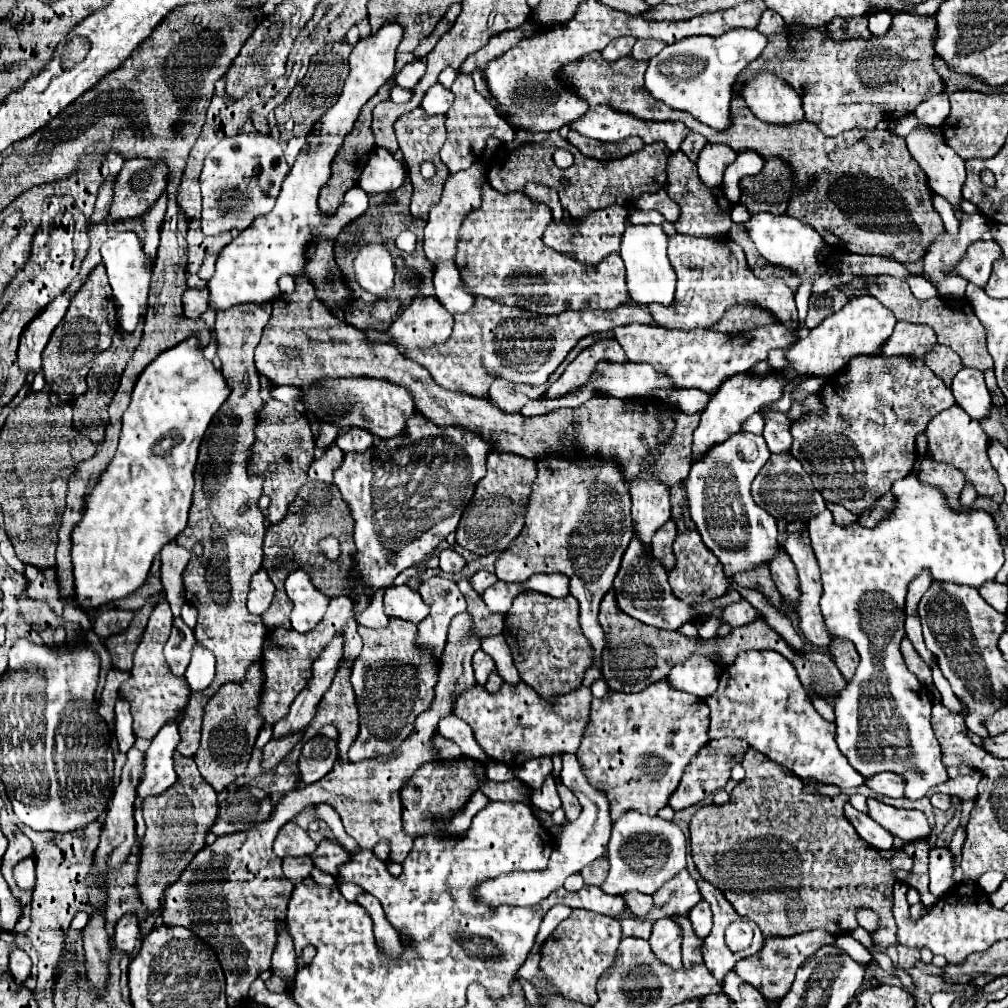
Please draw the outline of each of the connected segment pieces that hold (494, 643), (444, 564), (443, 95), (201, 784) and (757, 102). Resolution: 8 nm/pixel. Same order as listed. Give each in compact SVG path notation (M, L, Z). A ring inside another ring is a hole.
M497 634L497 636L487 636L481 640L481 650L485 650L497 664L497 672L501 674L503 680L515 684L519 682L519 674L517 670L513 668L513 662L511 662L511 652L509 652L509 646L503 638L503 634Z
M443 550L439 552L439 568L443 572L451 572L451 574L459 574L465 566L465 560L455 552L455 550Z
M435 84L435 86L431 86L425 92L423 102L421 102L421 108L427 114L431 114L431 116L435 116L435 114L447 114L447 110L451 106L451 98L453 98L453 94L445 86Z
M175 752L173 762L177 782L163 794L149 796L143 802L143 818L147 824L147 832L141 842L141 860L137 874L137 890L141 896L163 896L165 888L181 876L183 868L205 846L207 832L213 826L219 810L217 792L199 774L195 760Z
M755 72L741 88L741 96L749 110L775 126L803 120L803 104L799 94L775 72Z

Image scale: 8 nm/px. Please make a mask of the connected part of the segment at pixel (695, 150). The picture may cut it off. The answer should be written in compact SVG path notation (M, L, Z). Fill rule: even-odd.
M689 134L683 142L681 142L681 152L683 154L687 154L687 158L691 160L691 162L695 162L697 160L697 156L699 156L699 152L701 152L701 148L707 144L707 140L701 136L701 134Z

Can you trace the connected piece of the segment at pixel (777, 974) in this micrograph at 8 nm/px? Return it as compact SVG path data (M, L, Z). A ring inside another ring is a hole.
M809 930L803 934L795 934L791 938L765 938L765 946L761 952L743 958L735 964L735 972L749 982L751 986L755 986L767 1000L781 1000L787 990L791 988L793 980L795 980L795 972L797 968L811 956L815 954L815 950L819 950L825 944L833 944L835 936L827 934L827 930Z

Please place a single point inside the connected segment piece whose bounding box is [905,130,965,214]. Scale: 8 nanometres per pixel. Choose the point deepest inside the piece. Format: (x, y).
(945, 170)

